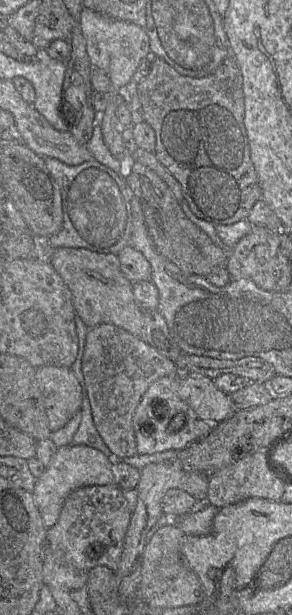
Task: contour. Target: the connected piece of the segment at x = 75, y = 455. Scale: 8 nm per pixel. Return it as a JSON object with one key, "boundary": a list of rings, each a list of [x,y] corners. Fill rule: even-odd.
{"boundary":[[[71,444],[58,448],[51,463],[33,482],[29,492],[44,527],[49,529],[57,522],[64,501],[72,491],[81,487],[115,486],[112,467],[110,459],[97,449]]]}

